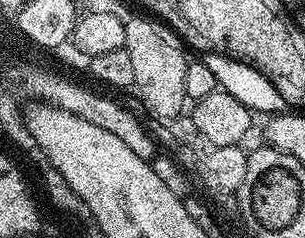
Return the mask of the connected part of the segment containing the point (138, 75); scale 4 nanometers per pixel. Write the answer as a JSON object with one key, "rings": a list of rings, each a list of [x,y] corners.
{"rings":[[[151,16],[142,17],[128,17],[125,21],[123,49],[129,52],[133,63],[134,93],[139,93],[144,108],[153,117],[169,118],[168,120],[178,119],[182,115],[179,113],[183,110],[183,102],[188,101],[185,92],[185,68],[189,61],[188,51],[184,49],[183,39],[167,23],[158,21]]]}

